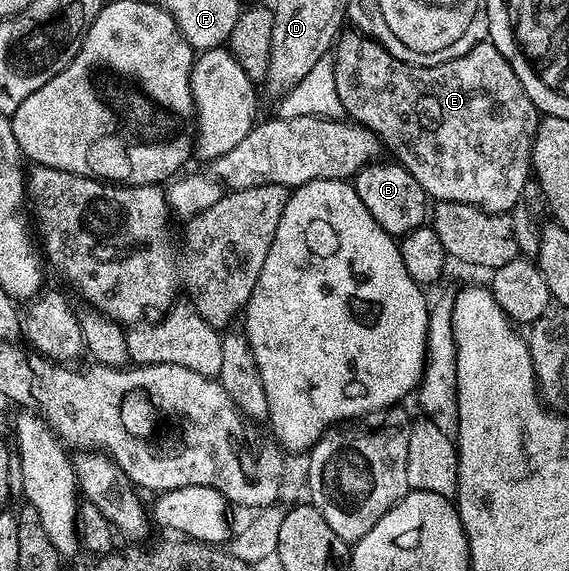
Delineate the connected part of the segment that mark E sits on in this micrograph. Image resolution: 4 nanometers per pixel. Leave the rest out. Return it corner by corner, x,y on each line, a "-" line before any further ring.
344,32
334,43
334,72
338,84
338,98
342,100
344,114
353,123
365,126
368,130
373,130
381,143
387,149
389,146
396,153
393,154
395,161
407,168
410,176
414,176
414,180
418,180
418,184
422,184
422,188
429,199
436,202
461,202
462,204
476,206
479,210
489,210
492,214
503,215
515,211
521,205
519,202
522,202
524,198
524,188
530,182
532,138
536,134
541,115
538,113
535,104
530,100
530,96
526,96
514,68
508,63
506,56
502,56
502,52
498,52
498,48
491,40
480,42
474,48
470,48
470,52
466,52
457,58
437,61
435,66
411,66
394,56
390,56
390,52
386,52
386,48
378,45
373,38
365,38
359,32

